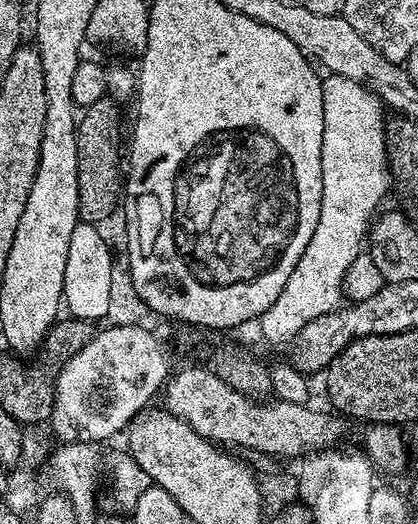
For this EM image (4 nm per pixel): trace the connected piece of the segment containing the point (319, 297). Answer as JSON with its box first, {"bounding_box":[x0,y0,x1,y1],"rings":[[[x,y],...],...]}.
{"bounding_box":[257,74,393,345],"rings":[[[330,74],[324,75],[321,80],[321,214],[317,218],[317,230],[313,230],[313,238],[309,238],[309,246],[305,246],[305,254],[301,254],[301,258],[297,262],[297,266],[293,266],[293,274],[289,274],[289,278],[285,282],[285,290],[281,290],[281,294],[277,298],[277,302],[273,302],[273,306],[269,306],[269,310],[265,310],[262,316],[258,317],[257,328],[261,332],[267,328],[267,334],[262,339],[268,345],[283,344],[294,341],[300,330],[315,318],[321,318],[330,312],[336,311],[340,307],[341,301],[344,299],[343,279],[345,278],[345,270],[349,270],[349,266],[353,262],[353,258],[357,258],[361,254],[362,246],[365,244],[365,237],[369,232],[369,225],[372,223],[373,217],[380,211],[379,203],[387,196],[387,187],[392,187],[393,181],[389,171],[389,161],[387,159],[387,132],[385,124],[383,128],[383,112],[384,105],[374,92],[363,87],[362,84],[353,82],[353,78],[341,78]]]}

